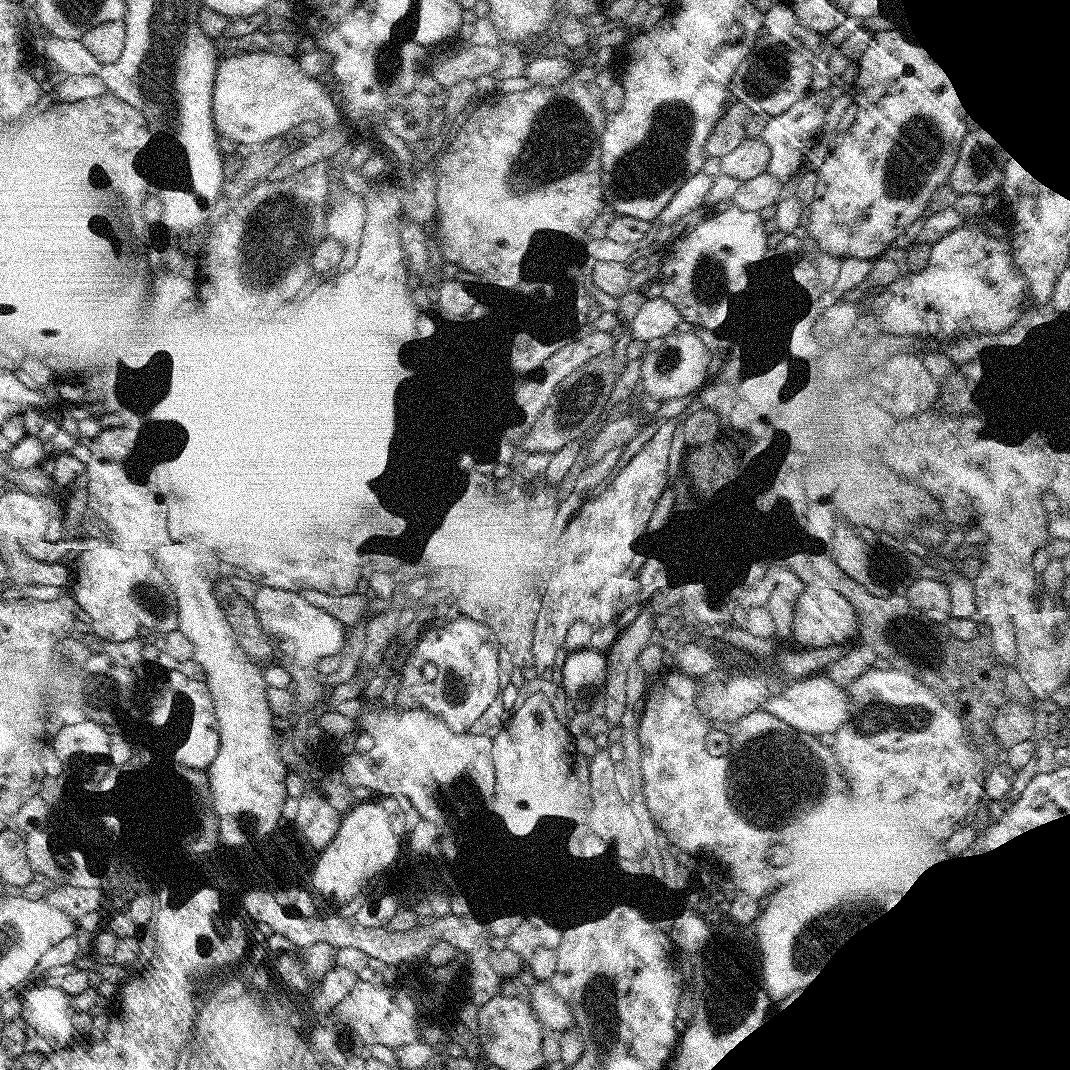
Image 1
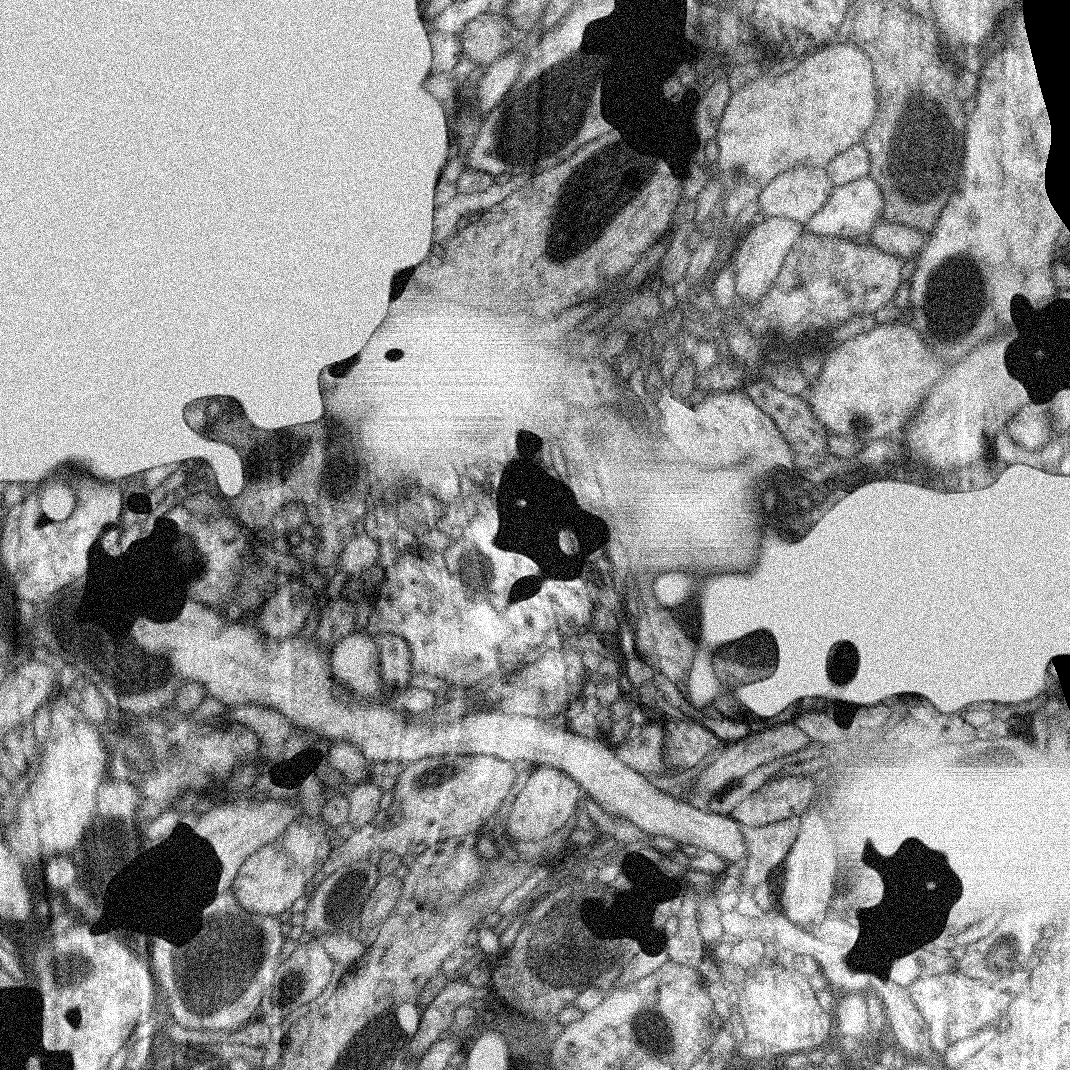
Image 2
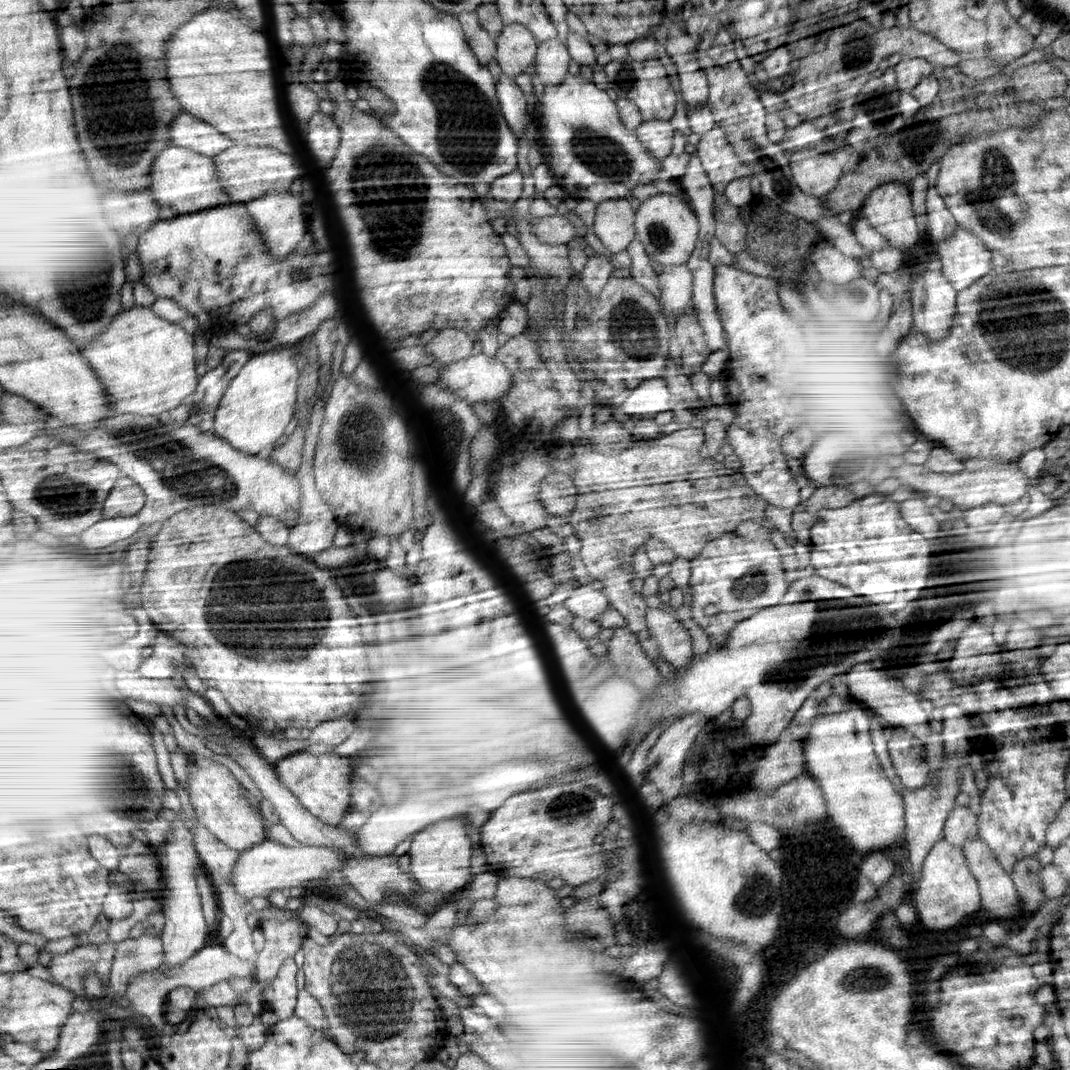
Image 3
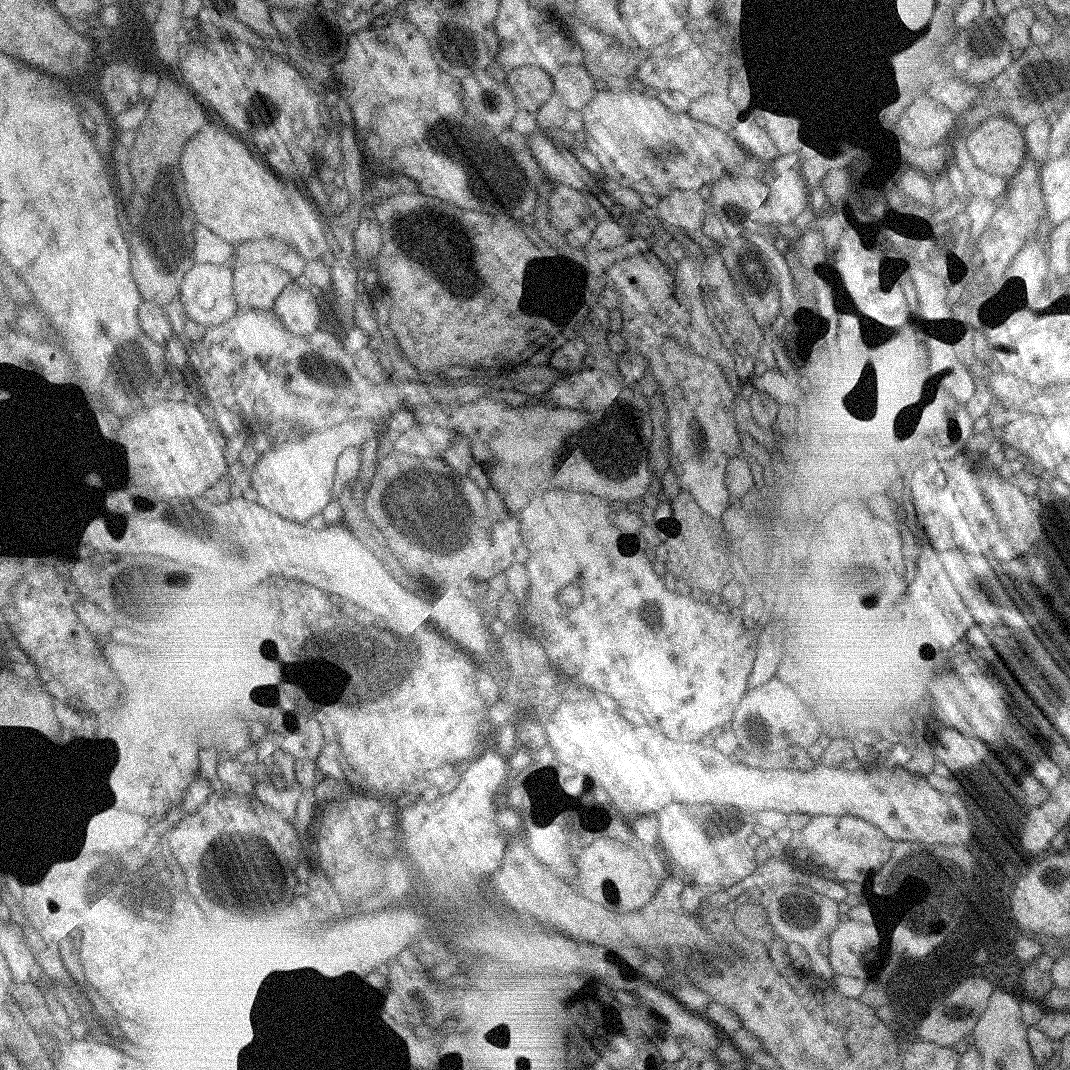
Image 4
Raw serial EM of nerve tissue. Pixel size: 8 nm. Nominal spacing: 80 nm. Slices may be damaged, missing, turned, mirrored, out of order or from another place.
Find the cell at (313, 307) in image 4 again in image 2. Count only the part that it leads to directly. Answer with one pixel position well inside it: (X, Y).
(760, 252)

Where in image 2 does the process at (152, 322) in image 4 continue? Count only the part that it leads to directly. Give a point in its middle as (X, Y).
(903, 242)

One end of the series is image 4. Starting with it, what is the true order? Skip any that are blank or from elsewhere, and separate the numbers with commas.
4, 1, 3, 2

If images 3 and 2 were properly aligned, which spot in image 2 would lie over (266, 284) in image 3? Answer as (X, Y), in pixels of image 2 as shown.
(749, 314)

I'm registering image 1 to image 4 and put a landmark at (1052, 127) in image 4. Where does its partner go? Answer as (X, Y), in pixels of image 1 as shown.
(875, 671)

